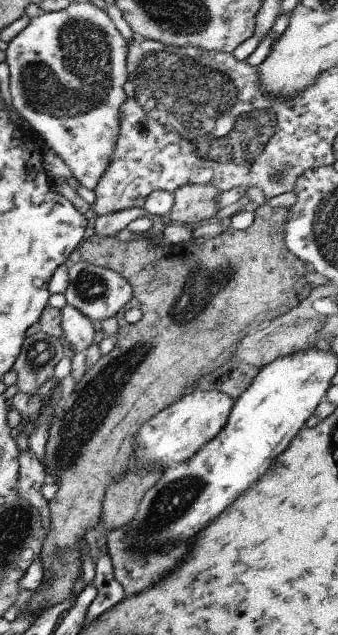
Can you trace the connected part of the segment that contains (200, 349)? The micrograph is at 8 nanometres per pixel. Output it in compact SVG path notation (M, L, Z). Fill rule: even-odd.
M266 204L256 206L249 209L249 223L244 231L238 231L230 227L227 228L222 234L208 240L204 240L202 244L196 244L190 238L187 242L181 243L180 245L166 245L162 240L158 243L151 243L148 239L140 239L137 241L130 242L118 242L116 238L112 237L98 237L95 234L90 236L87 240L80 243L78 248L80 250L80 260L86 263L96 265L98 267L105 267L113 272L116 272L119 276L122 276L128 285L131 287L131 298L128 302L128 308L136 308L142 312L142 318L135 324L128 324L124 320L123 315L117 313L115 320L118 326L117 329L117 340L114 344L114 348L108 352L105 356L100 356L96 363L86 370L85 374L76 381L72 392L64 398L59 406L55 410L49 427L49 434L45 445L45 452L43 457L43 470L46 477L50 480L55 479L57 481L58 490L56 494L52 496L52 499L48 503L48 518L50 518L50 528L48 533L45 534L44 541L41 545L39 553L39 560L42 563L42 575L49 579L49 583L45 585L39 585L30 598L19 608L20 613L29 613L30 615L36 615L39 611L54 606L71 596L71 591L76 580L81 576L81 564L80 561L80 544L78 540L84 539L86 530L89 528L94 529L99 522L99 515L101 514L101 505L103 502L104 494L111 483L118 481L130 468L130 456L131 450L133 449L133 435L136 430L144 423L149 420L152 416L155 416L158 412L171 406L179 398L190 392L190 385L195 380L200 379L209 370L219 368L223 363L236 356L238 352L238 342L246 335L251 333L253 330L258 328L259 324L254 324L254 316L258 318L259 313L264 312L266 318L282 315L295 308L310 292L312 286L304 280L304 274L306 270L311 270L309 267L304 265L299 259L296 259L287 249L283 240L283 225L286 223L287 217L289 216L288 208L270 208Z

